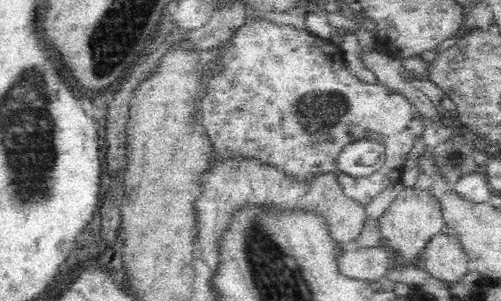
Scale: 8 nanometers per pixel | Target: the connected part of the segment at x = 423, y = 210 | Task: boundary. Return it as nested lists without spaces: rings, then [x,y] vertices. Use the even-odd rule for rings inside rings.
[[[407,187],[399,191],[396,198],[380,217],[380,232],[384,235],[385,245],[399,253],[405,264],[417,259],[423,247],[433,235],[441,232],[445,226],[441,202],[431,190]]]

